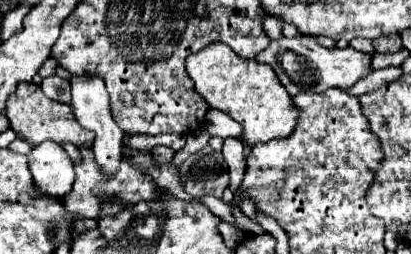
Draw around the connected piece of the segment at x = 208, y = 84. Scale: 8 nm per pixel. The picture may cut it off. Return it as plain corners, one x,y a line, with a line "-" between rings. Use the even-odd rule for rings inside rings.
214,43
200,53
190,55
186,59
186,71
194,79
194,89
206,99
210,107
224,111
242,125
242,143
248,147
290,137
294,131
298,123
298,107
270,65
258,63
254,59
242,59
228,45

